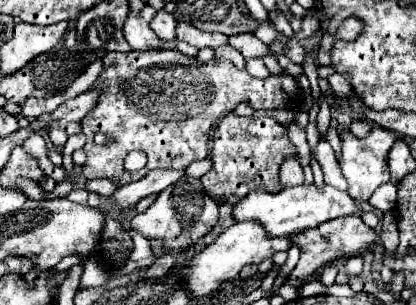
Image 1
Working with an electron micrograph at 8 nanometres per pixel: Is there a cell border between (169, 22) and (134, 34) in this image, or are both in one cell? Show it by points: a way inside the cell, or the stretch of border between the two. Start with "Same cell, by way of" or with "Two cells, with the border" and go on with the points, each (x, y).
Two cells, with the border (158, 11), (155, 14), (155, 19), (151, 20), (151, 28), (166, 45)

